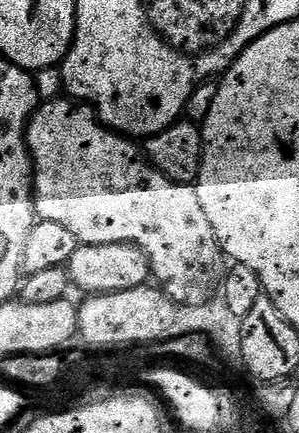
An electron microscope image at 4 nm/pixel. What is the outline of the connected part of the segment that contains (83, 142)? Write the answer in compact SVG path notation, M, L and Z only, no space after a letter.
M67 97L46 100L35 108L35 113L27 124L27 147L31 150L31 165L33 168L33 194L35 196L35 213L42 221L53 221L53 225L62 225L64 229L73 232L73 237L82 246L89 245L117 245L128 243L139 247L141 253L151 266L151 279L179 307L205 306L211 302L214 293L223 282L225 274L225 256L217 237L213 233L213 225L209 225L209 217L205 217L205 209L201 209L201 201L197 201L197 193L194 186L186 183L175 183L169 177L165 177L157 168L151 166L146 158L134 147L130 138L124 137L99 122L94 110L82 101L72 101Z

